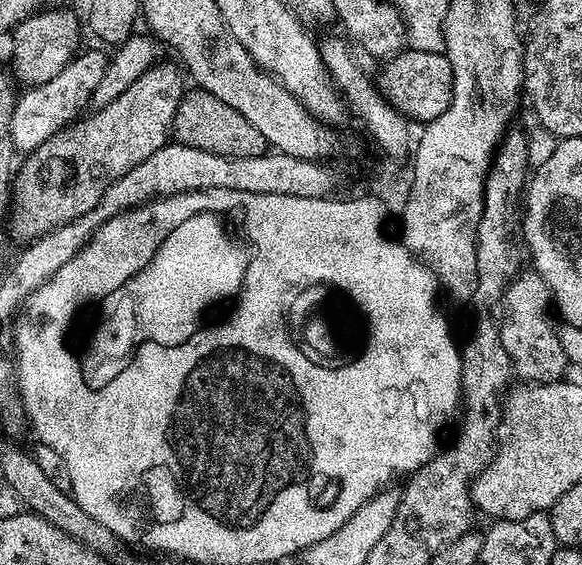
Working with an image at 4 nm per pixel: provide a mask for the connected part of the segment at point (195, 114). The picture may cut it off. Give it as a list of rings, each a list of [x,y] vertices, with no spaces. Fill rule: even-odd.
[[[193,88],[193,91],[190,89],[181,99],[171,130],[176,141],[184,146],[199,148],[203,152],[215,152],[215,156],[224,158],[254,158],[267,150],[263,132],[259,132],[251,120],[235,112],[231,104],[223,104],[219,96],[211,96],[211,92],[200,88]]]

